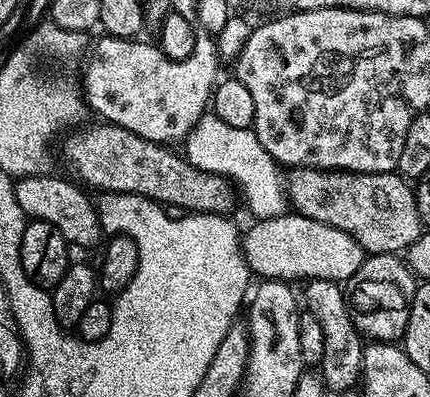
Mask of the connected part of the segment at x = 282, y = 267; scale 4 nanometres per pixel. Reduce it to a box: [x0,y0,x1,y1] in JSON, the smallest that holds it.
[242,211,366,283]

